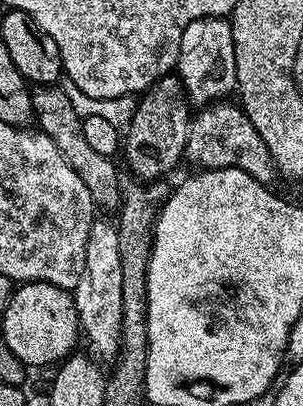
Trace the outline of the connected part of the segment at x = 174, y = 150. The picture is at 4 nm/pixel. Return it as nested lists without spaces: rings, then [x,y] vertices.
[[[167,75],[160,78],[155,85],[150,86],[145,93],[137,98],[134,113],[131,115],[128,128],[124,133],[124,153],[126,161],[130,164],[129,172],[139,179],[158,179],[169,169],[178,165],[178,160],[186,157],[186,144],[190,134],[190,123],[192,120],[192,102],[186,95],[186,88],[176,75]]]

